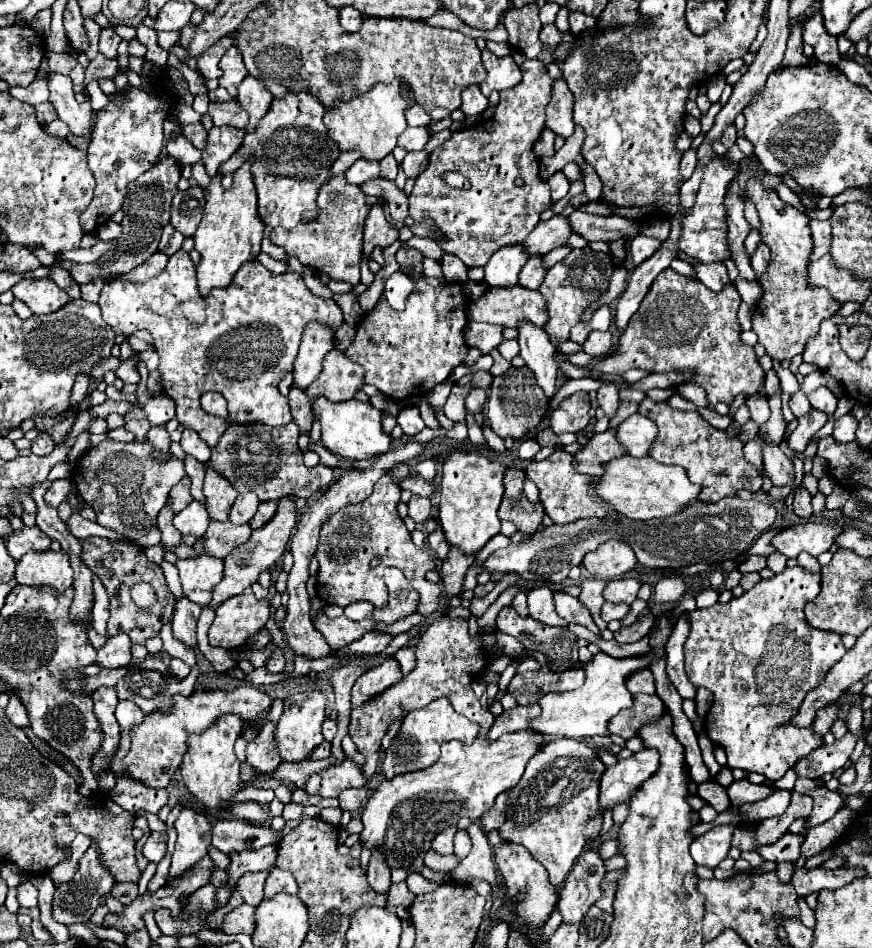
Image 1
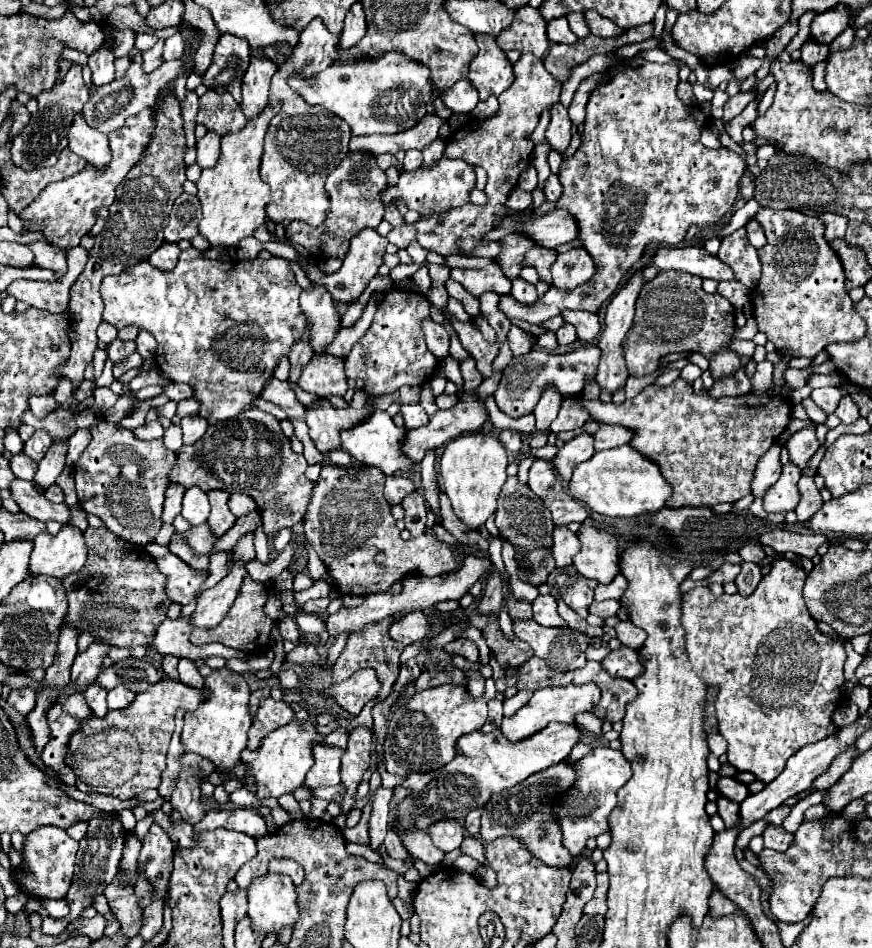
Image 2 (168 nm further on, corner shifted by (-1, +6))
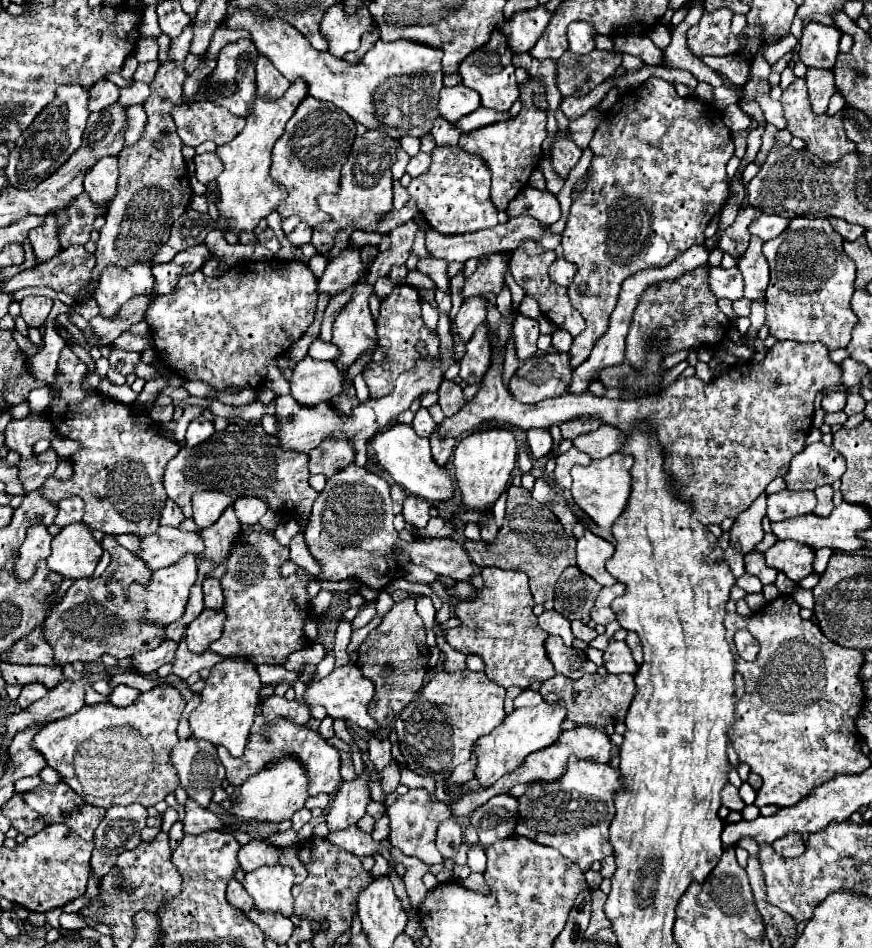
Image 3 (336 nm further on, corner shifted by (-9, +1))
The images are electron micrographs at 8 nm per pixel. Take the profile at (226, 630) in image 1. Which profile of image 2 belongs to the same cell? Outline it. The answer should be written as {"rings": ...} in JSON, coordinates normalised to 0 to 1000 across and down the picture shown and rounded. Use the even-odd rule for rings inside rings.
{"rings":[[[286,607],[279,609],[274,628],[272,628],[269,636],[265,638],[265,642],[260,645],[258,653],[247,664],[224,664],[219,668],[219,678],[221,680],[253,678],[258,682],[274,685],[274,687],[304,687],[308,682],[308,672],[311,672],[311,664],[313,664],[313,653],[306,651],[302,645],[302,640],[306,636],[306,628],[308,628],[308,623],[302,615],[290,613]]]}

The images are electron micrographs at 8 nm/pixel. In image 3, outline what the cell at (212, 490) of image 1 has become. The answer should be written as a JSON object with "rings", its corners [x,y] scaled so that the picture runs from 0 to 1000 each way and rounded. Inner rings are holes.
{"rings":[[[263,532],[260,538],[256,540],[256,544],[244,555],[228,561],[235,572],[235,582],[231,584],[231,589],[247,591],[249,595],[256,593],[256,589],[260,586],[260,582],[274,561],[276,561],[276,551],[272,549],[267,534]]]}

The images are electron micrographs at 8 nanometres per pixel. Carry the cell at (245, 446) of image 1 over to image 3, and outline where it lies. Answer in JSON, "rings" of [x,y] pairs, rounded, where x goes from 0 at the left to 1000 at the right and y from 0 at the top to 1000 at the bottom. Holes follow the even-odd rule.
{"rings":[[[297,445],[281,449],[263,447],[258,454],[247,456],[240,464],[224,473],[208,473],[205,479],[189,494],[189,519],[205,532],[210,542],[219,546],[219,523],[231,517],[247,517],[265,523],[295,523],[308,532],[308,538],[341,549],[345,555],[354,551],[357,534],[364,517],[354,513],[354,483],[350,477],[325,475],[320,462],[306,458]]]}

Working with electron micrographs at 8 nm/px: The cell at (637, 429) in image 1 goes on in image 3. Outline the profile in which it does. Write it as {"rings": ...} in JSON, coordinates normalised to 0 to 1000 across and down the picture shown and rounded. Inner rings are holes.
{"rings":[[[692,447],[678,458],[662,460],[657,464],[657,468],[664,475],[673,477],[680,485],[687,485],[687,483],[696,483],[705,477],[712,477],[714,468],[717,468],[717,458],[710,451],[701,451],[701,449]]]}

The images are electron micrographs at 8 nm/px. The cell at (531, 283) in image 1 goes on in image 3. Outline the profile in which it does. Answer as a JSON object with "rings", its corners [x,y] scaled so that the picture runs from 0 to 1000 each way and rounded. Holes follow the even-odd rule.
{"rings":[[[593,327],[591,340],[588,340],[588,350],[591,350],[591,365],[593,365],[595,380],[604,380],[604,378],[614,376],[616,357],[618,357],[618,340]]]}

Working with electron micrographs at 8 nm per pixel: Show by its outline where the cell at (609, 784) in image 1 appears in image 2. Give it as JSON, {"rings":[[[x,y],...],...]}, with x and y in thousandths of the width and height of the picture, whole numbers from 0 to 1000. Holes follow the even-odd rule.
{"rings":[[[682,788],[680,794],[671,796],[659,805],[659,830],[641,841],[636,847],[636,864],[646,877],[646,893],[655,900],[657,906],[664,906],[671,898],[671,891],[678,883],[685,883],[698,872],[698,858],[705,853],[708,834],[724,820],[724,805],[714,799],[712,792],[701,788]]]}

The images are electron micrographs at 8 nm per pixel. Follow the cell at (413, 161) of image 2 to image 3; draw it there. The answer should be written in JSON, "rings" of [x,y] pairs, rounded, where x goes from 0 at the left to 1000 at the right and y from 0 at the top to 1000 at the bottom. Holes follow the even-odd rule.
{"rings":[[[481,160],[478,165],[474,165],[471,169],[469,169],[469,173],[467,173],[467,184],[469,186],[483,186],[485,181],[490,181],[492,179],[492,173],[494,173],[494,165],[492,162],[487,162],[487,160]]]}

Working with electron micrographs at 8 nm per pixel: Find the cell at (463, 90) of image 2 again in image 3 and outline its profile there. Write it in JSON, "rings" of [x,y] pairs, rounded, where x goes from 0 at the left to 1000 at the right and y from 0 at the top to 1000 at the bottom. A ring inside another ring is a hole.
{"rings":[[[524,89],[519,93],[508,93],[506,95],[503,118],[515,129],[524,129],[529,122],[540,120],[549,112],[552,112],[549,99],[542,93],[533,91],[533,89]]]}

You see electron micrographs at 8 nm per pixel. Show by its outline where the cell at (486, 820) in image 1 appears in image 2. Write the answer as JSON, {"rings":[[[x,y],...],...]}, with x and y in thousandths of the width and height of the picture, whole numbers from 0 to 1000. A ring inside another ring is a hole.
{"rings":[[[542,853],[536,862],[533,862],[533,877],[540,883],[549,883],[549,862],[552,862],[554,853]]]}

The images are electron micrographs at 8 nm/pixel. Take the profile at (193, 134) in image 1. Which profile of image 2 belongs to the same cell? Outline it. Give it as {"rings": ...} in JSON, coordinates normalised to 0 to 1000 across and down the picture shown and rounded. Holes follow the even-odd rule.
{"rings":[[[214,96],[212,104],[208,107],[208,119],[210,119],[210,136],[214,142],[214,155],[224,155],[224,121],[228,119],[228,102],[224,96]]]}

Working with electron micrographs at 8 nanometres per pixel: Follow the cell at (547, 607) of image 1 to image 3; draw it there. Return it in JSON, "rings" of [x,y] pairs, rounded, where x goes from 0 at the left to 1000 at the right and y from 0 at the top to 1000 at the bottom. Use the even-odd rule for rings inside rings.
{"rings":[[[625,643],[625,646],[618,650],[618,660],[620,660],[627,669],[643,671],[650,681],[655,681],[657,675],[659,675],[659,671],[657,671],[657,667],[655,667],[655,656],[653,656],[646,648],[641,648],[641,646],[636,646],[636,643]]]}

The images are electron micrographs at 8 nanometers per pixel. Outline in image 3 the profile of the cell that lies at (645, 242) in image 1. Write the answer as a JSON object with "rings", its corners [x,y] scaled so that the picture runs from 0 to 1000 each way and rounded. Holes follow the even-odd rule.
{"rings":[[[813,281],[811,291],[813,291],[813,304],[822,314],[836,314],[836,316],[852,314],[852,293],[845,283]]]}

